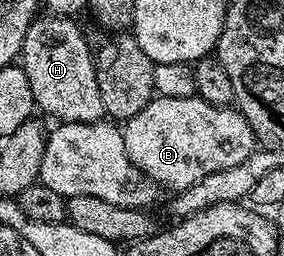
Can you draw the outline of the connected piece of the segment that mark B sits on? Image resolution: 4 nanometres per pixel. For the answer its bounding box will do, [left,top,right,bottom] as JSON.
[122,97,258,193]

